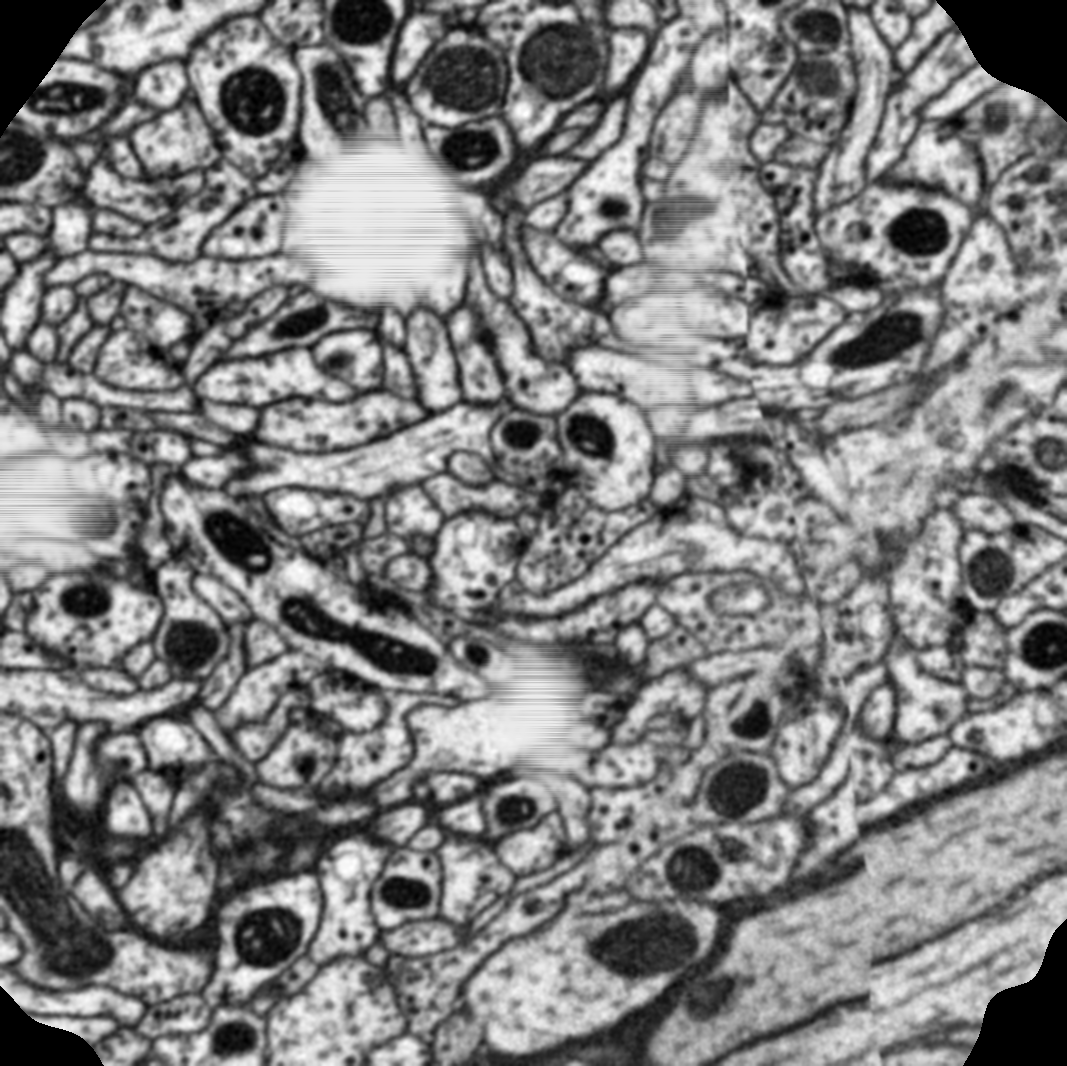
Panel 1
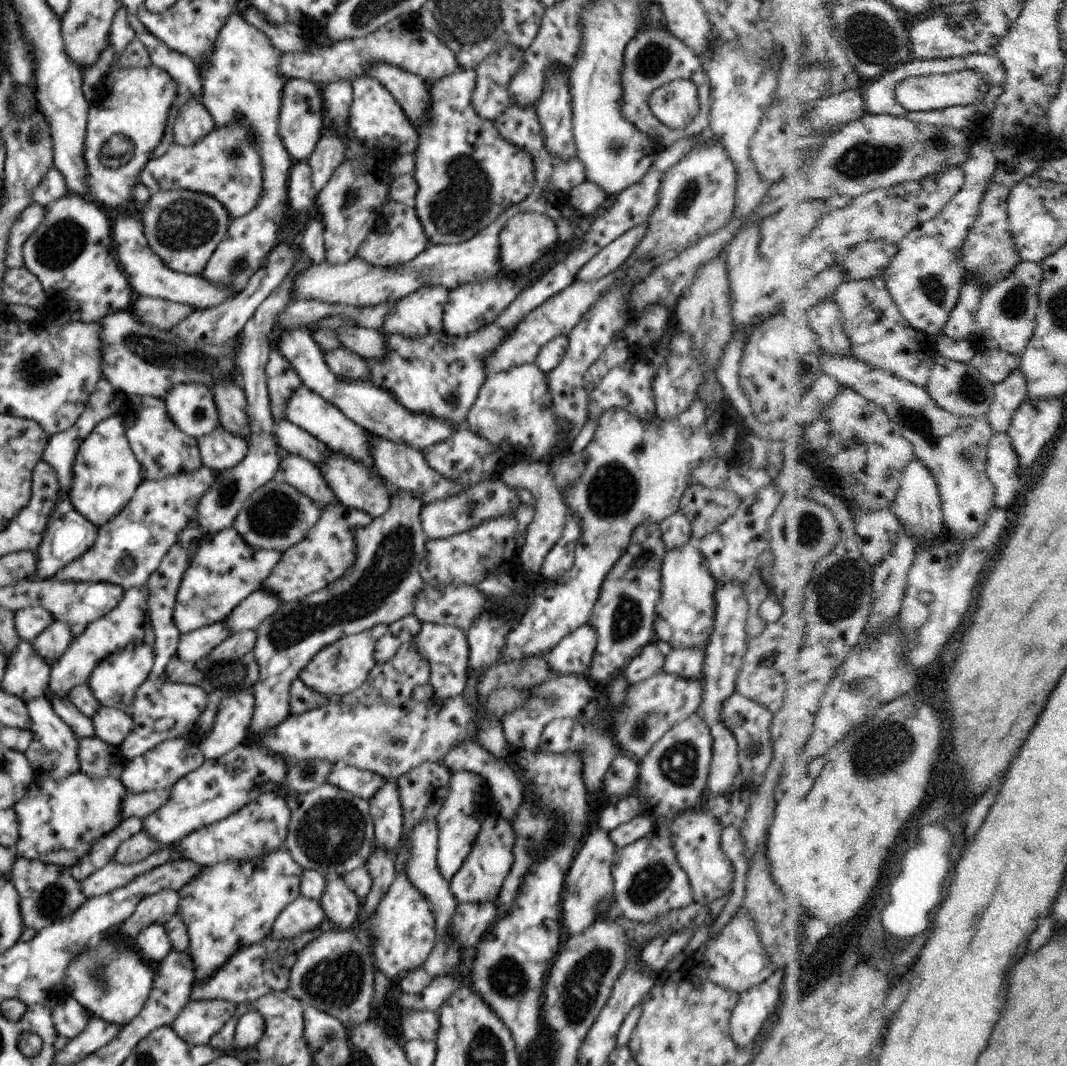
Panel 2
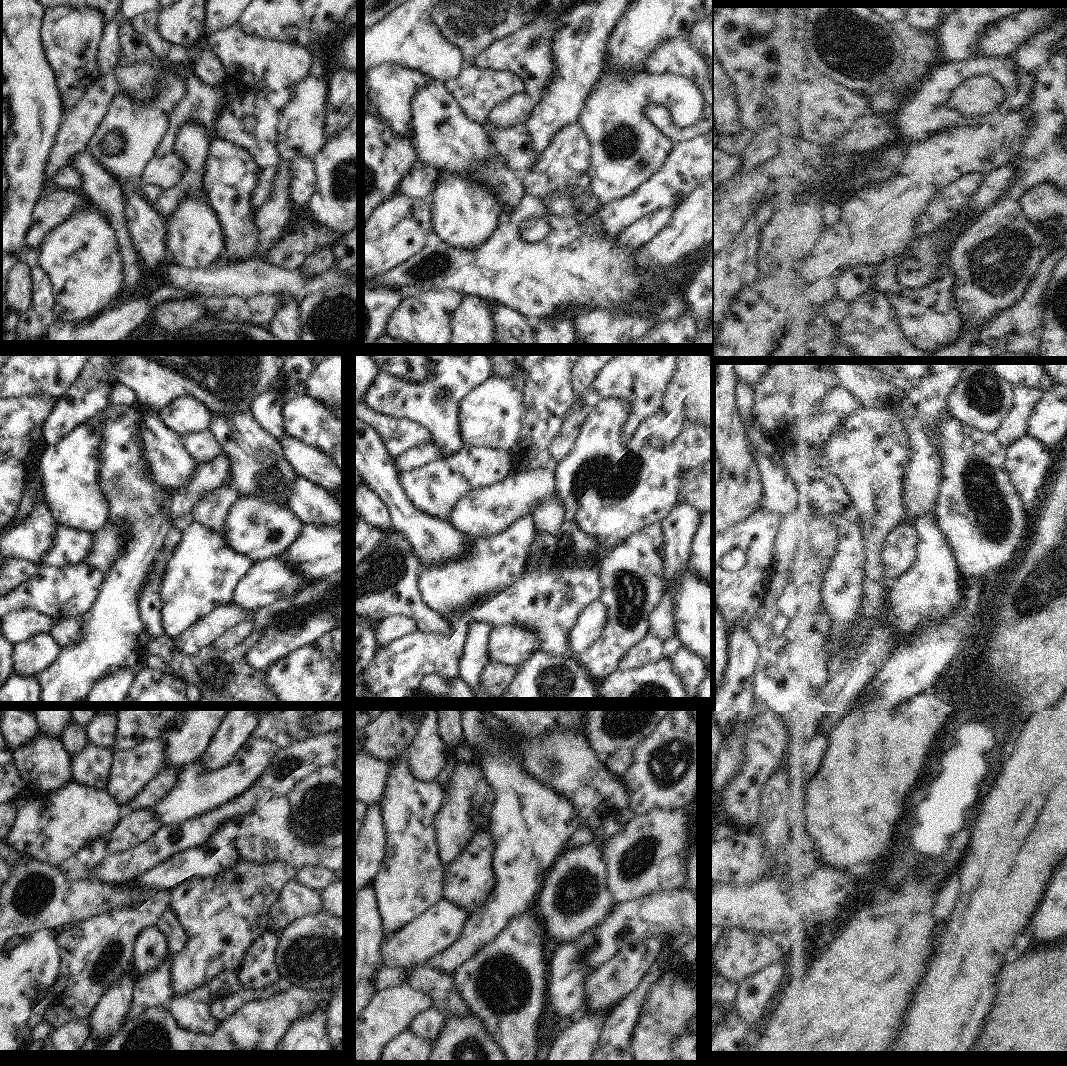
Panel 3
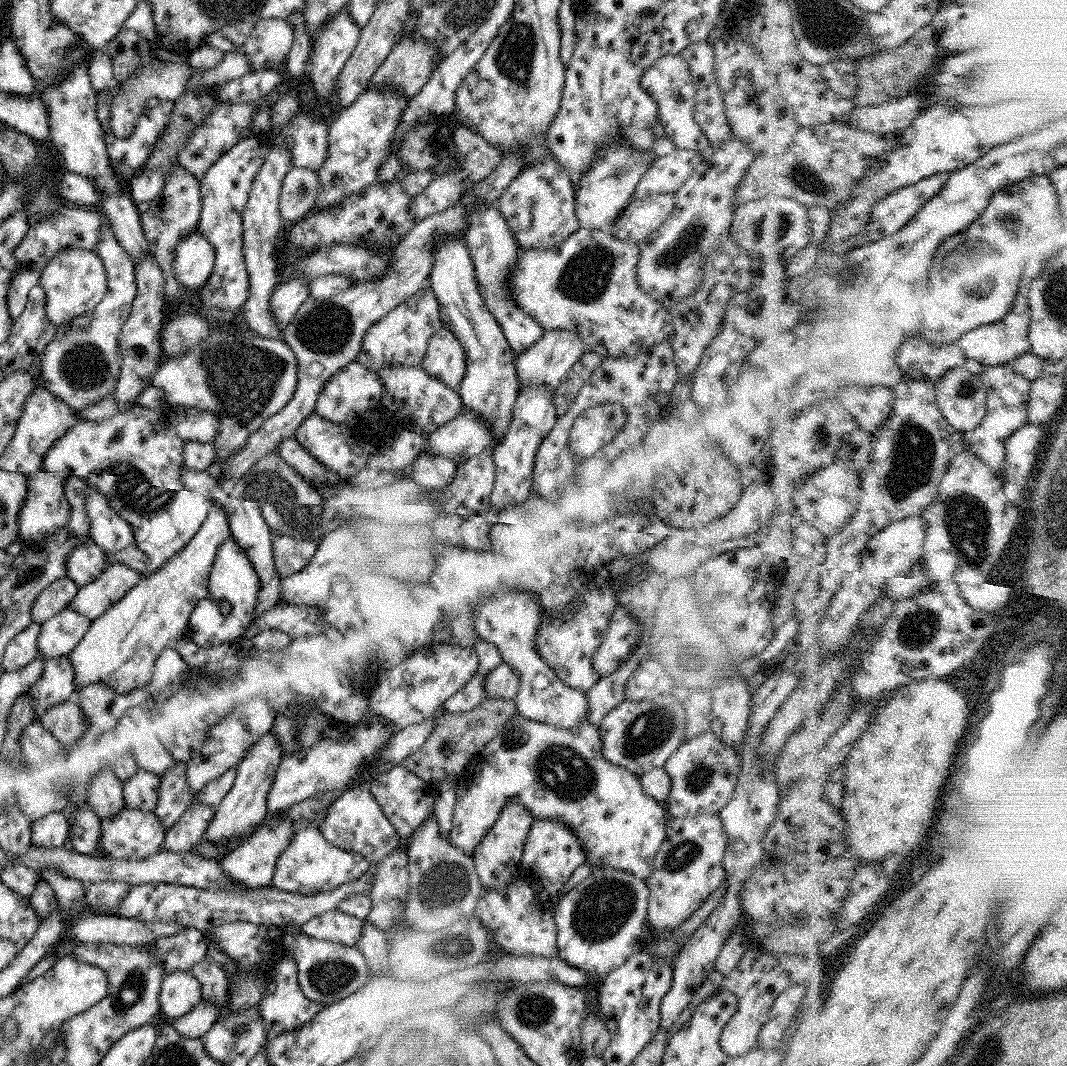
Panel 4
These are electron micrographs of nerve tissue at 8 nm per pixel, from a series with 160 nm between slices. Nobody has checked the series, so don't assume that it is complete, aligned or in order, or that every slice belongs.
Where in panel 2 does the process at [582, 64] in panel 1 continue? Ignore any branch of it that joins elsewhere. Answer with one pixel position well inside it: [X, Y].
[225, 164]

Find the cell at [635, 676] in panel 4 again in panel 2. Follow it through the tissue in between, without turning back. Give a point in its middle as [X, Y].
[649, 662]

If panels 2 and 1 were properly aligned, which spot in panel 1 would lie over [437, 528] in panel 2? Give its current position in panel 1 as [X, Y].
[465, 482]

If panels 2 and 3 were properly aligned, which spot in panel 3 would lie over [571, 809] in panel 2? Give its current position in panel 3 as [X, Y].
[563, 795]

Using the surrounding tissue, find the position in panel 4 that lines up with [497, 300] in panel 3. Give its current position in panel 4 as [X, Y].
[475, 307]

